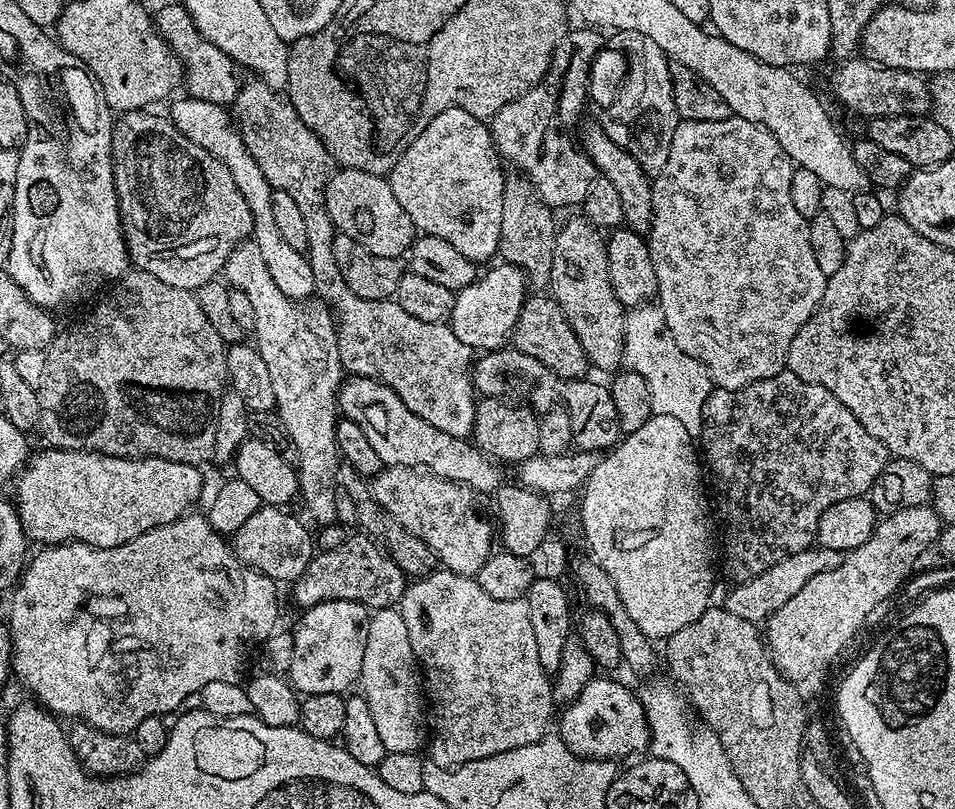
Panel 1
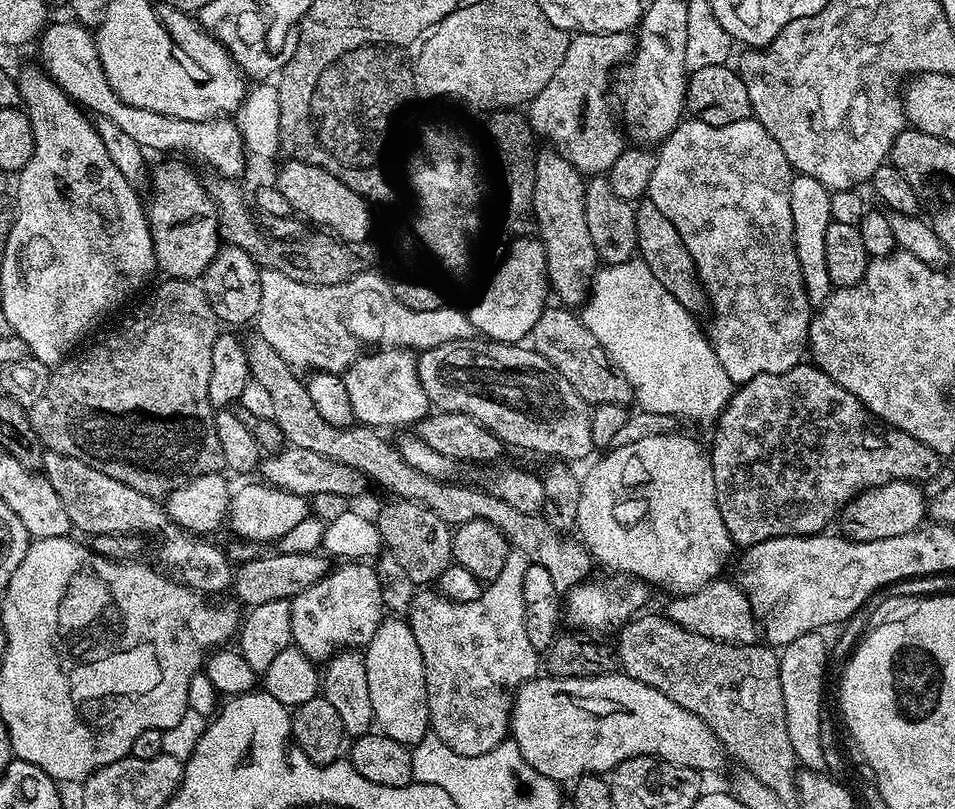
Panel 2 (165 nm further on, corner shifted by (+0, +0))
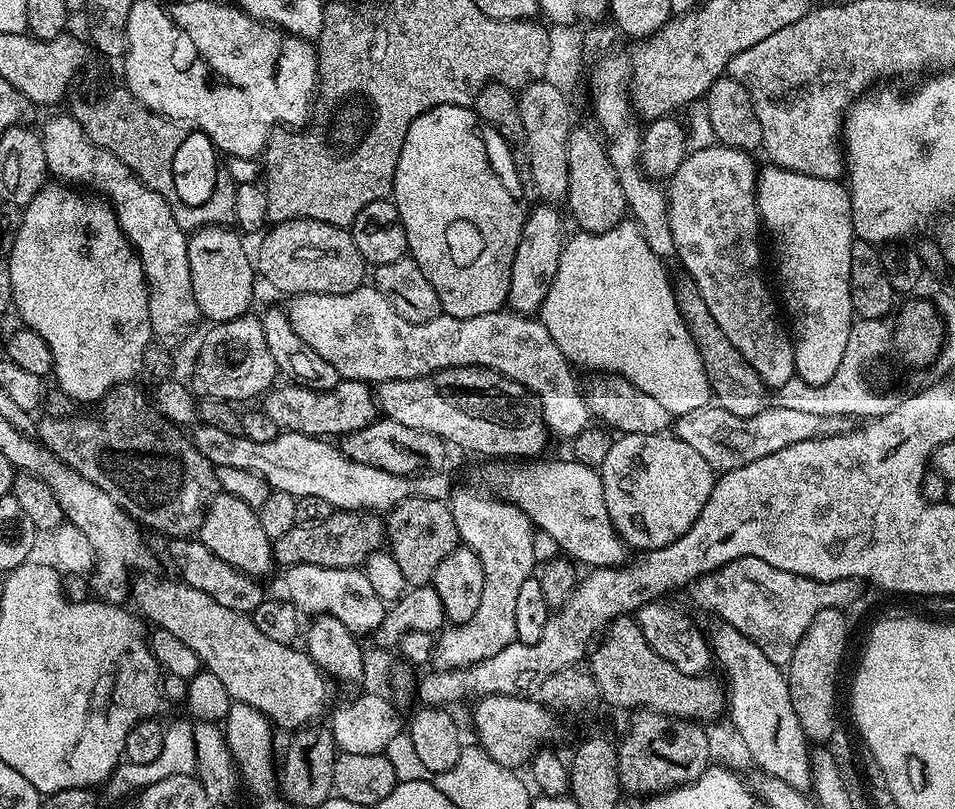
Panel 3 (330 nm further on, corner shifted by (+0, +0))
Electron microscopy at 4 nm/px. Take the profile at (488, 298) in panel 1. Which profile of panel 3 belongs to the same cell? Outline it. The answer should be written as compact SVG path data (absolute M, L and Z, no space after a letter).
M541 203L527 213L522 226L522 238L518 250L514 250L514 270L510 270L510 294L508 304L511 311L521 314L539 313L546 294L550 294L550 282L558 274L558 258L562 258L566 231L561 209L551 204Z

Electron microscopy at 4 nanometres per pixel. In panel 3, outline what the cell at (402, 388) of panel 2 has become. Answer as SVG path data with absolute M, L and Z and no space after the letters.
M341 380L328 392L318 392L315 388L301 388L295 382L288 382L285 388L280 387L273 387L262 400L262 411L280 430L301 432L307 436L321 438L343 438L354 430L362 430L362 426L370 426L378 416L373 389L362 380Z

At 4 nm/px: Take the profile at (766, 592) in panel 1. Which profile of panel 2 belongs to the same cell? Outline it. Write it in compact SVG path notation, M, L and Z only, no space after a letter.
M717 578L688 595L677 595L668 604L667 619L679 628L705 636L711 640L721 640L727 644L754 644L758 640L758 624L754 619L748 599L731 579Z

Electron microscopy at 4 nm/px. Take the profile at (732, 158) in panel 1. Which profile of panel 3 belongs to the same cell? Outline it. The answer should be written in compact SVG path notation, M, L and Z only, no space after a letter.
M714 143L708 149L698 150L697 152L689 151L688 157L682 162L682 166L678 166L678 170L667 181L666 191L668 193L668 217L670 218L670 232L674 234L674 246L676 247L675 259L680 260L683 271L690 278L694 278L694 282L698 286L698 290L702 290L702 298L706 298L706 306L710 306L710 314L714 318L714 322L718 322L718 326L722 326L722 334L726 334L726 338L730 338L730 346L734 346L734 350L738 350L738 354L742 354L742 358L746 358L746 362L750 362L750 366L754 366L757 374L763 378L765 385L769 389L775 390L778 386L782 386L782 382L790 382L790 378L794 375L796 367L794 366L794 350L792 349L793 339L791 335L780 325L780 320L776 317L776 308L778 312L778 304L774 299L774 292L768 289L768 284L764 281L764 272L760 269L760 240L762 244L762 225L760 223L760 211L756 205L756 177L758 175L758 164L752 161L753 157L749 153L744 152L740 148L727 148L725 144Z

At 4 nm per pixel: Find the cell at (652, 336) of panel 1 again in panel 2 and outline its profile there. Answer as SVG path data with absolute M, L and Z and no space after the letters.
M639 258L621 264L601 267L590 281L590 291L582 308L582 319L590 334L598 338L613 368L630 382L632 399L643 411L666 414L684 420L715 421L730 402L734 385L730 374L722 370L722 362L714 354L711 341L695 324L693 313L686 311L678 298L650 274L650 266Z

